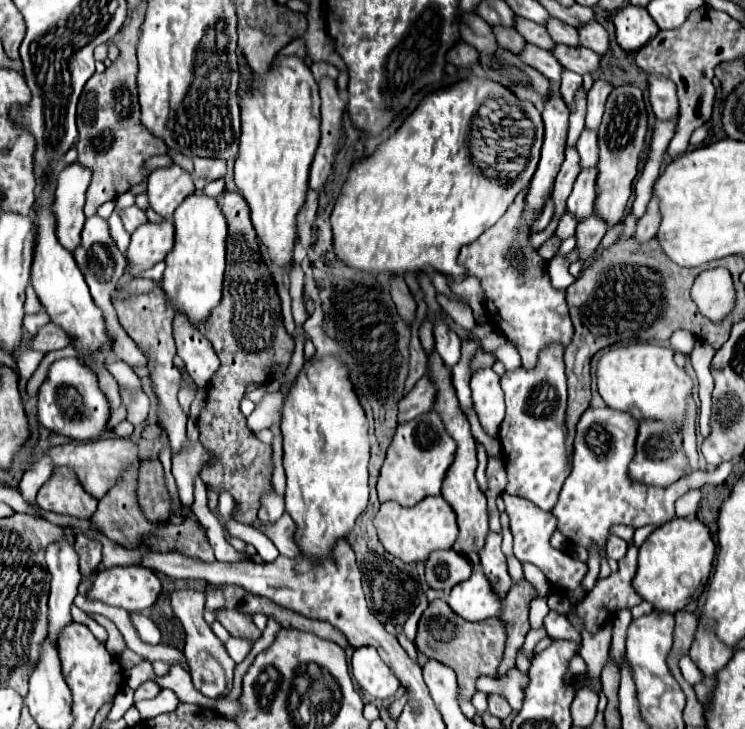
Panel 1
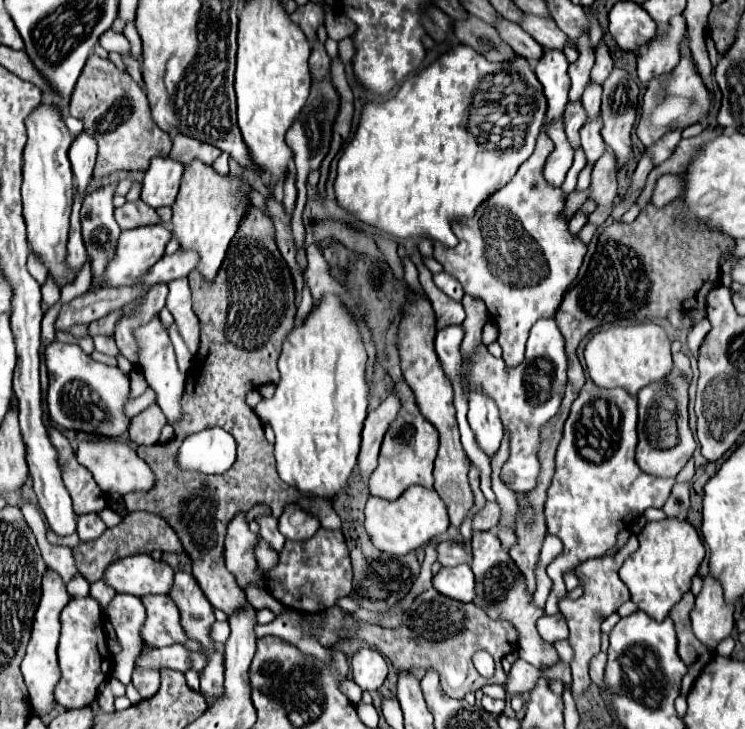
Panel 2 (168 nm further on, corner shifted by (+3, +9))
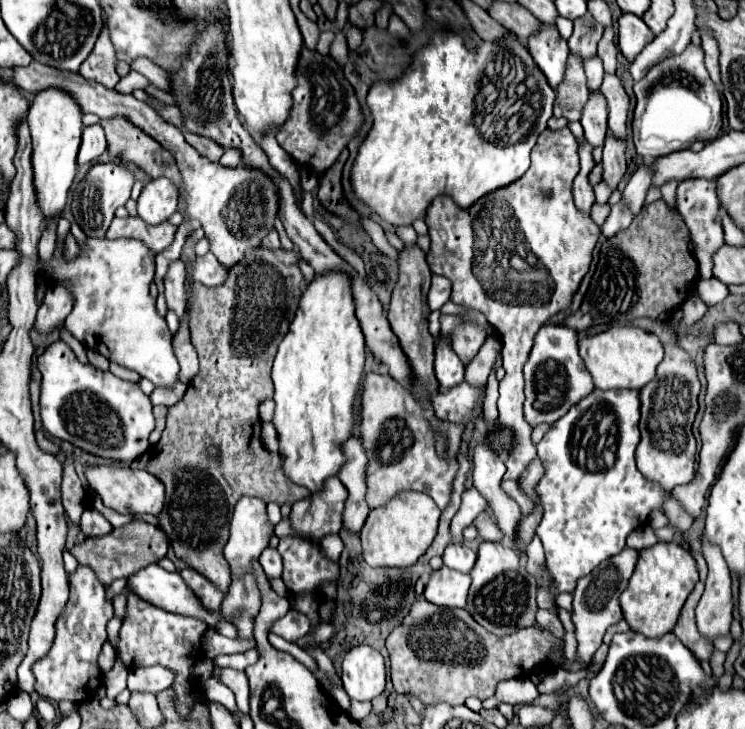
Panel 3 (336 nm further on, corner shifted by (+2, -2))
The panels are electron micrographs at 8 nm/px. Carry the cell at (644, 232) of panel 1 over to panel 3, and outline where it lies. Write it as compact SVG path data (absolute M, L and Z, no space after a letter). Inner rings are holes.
M694 178L684 180L678 184L678 212L682 220L690 226L690 236L696 244L696 260L698 260L698 272L700 278L712 278L712 254L724 244L724 232L720 216L716 216L716 210L720 210L720 200L716 198L716 182Z

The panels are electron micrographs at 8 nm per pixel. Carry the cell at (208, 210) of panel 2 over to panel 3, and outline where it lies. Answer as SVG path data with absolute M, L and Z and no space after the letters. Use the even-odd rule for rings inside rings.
M36 60L30 66L14 68L14 82L26 92L40 92L48 86L58 86L68 90L84 112L98 114L100 118L128 118L134 126L150 134L156 142L160 142L176 160L180 174L184 178L186 192L186 212L190 218L200 220L204 228L204 236L210 240L210 252L218 256L218 260L232 268L242 260L248 248L260 246L260 242L274 228L274 220L278 214L278 188L276 184L256 168L246 168L246 164L238 164L236 168L222 166L220 162L210 162L184 140L184 134L168 124L152 106L136 100L132 94L120 94L116 90L106 90L96 80L86 80L78 72L62 72L58 68L50 68L38 64ZM230 224L230 228L228 228Z

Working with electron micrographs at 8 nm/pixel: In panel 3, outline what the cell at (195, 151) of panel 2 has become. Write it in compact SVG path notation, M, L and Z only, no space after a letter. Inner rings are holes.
M186 132L184 138L186 138L186 142L188 142L192 148L198 150L198 154L206 156L206 158L212 160L212 162L218 162L220 156L224 154L224 148L222 148L220 144L214 144L214 140L206 140L204 136L194 136L192 132Z

